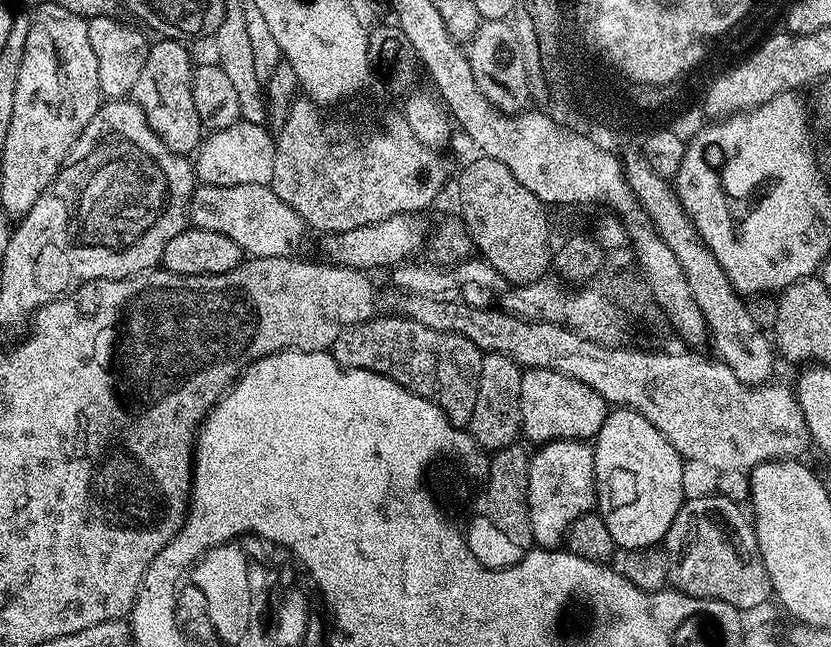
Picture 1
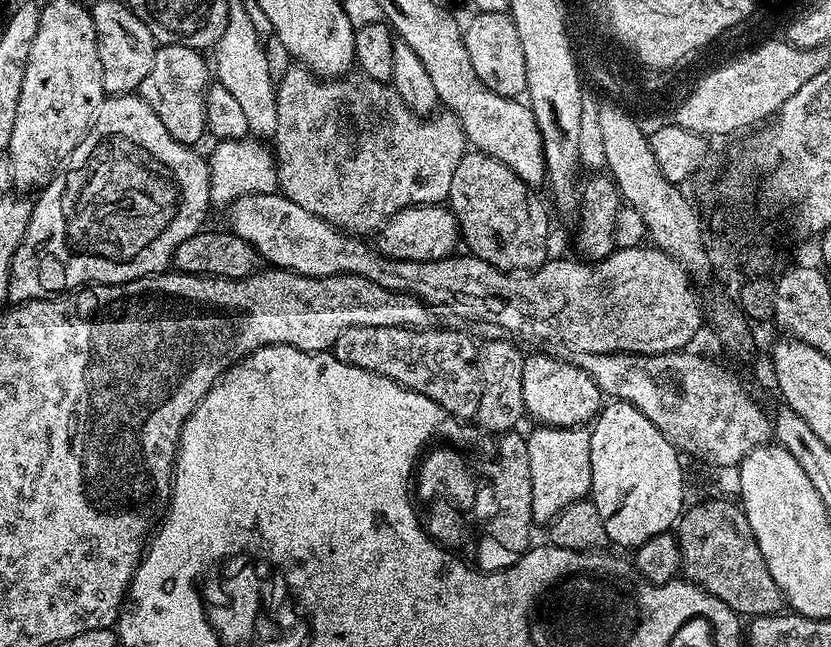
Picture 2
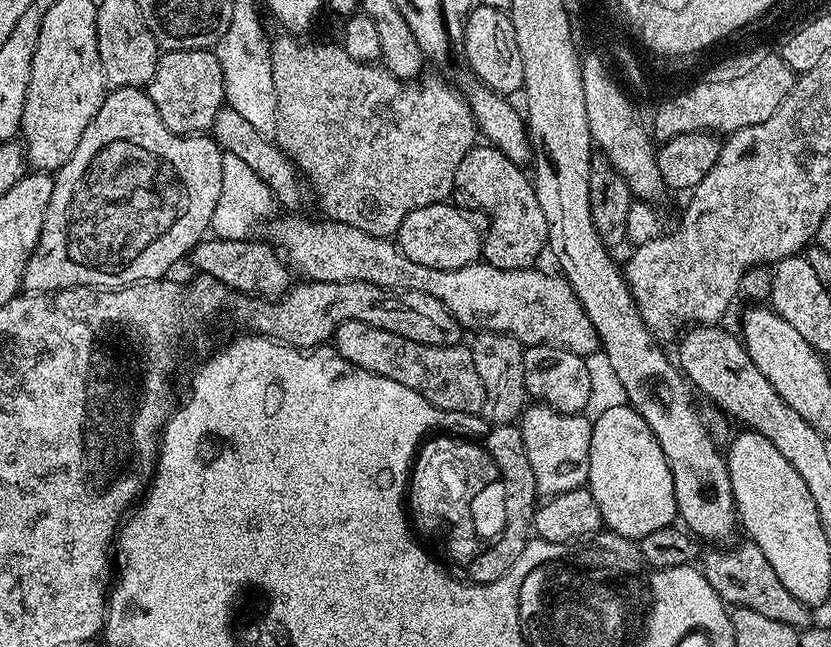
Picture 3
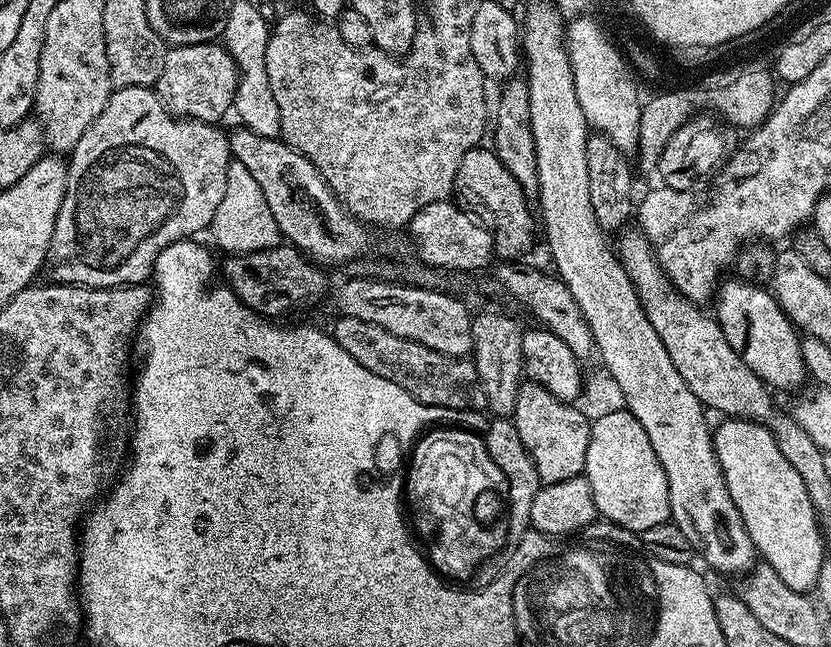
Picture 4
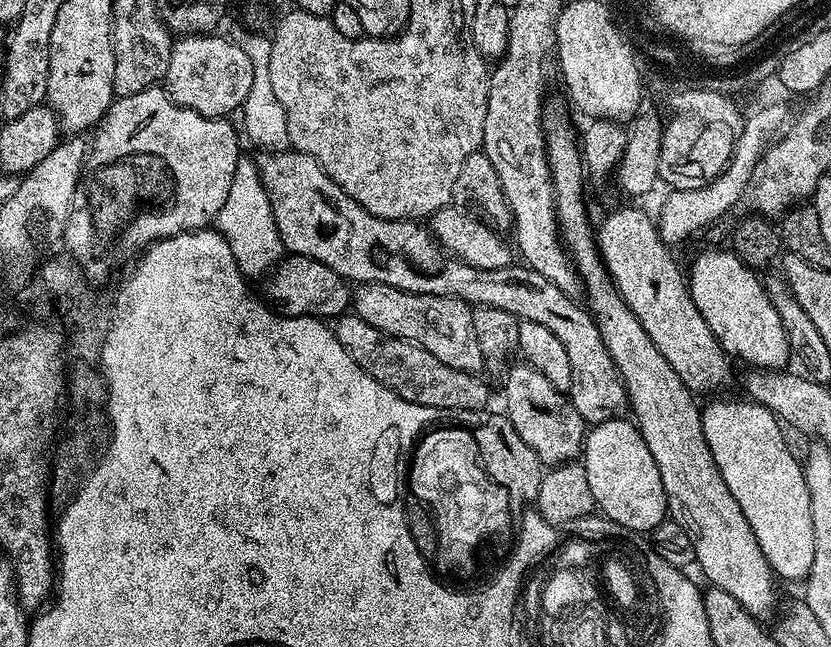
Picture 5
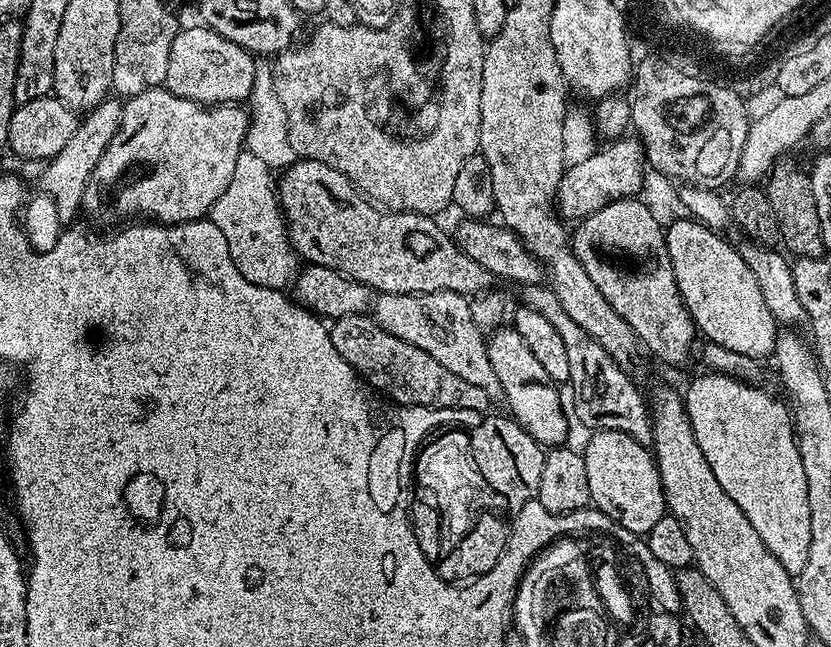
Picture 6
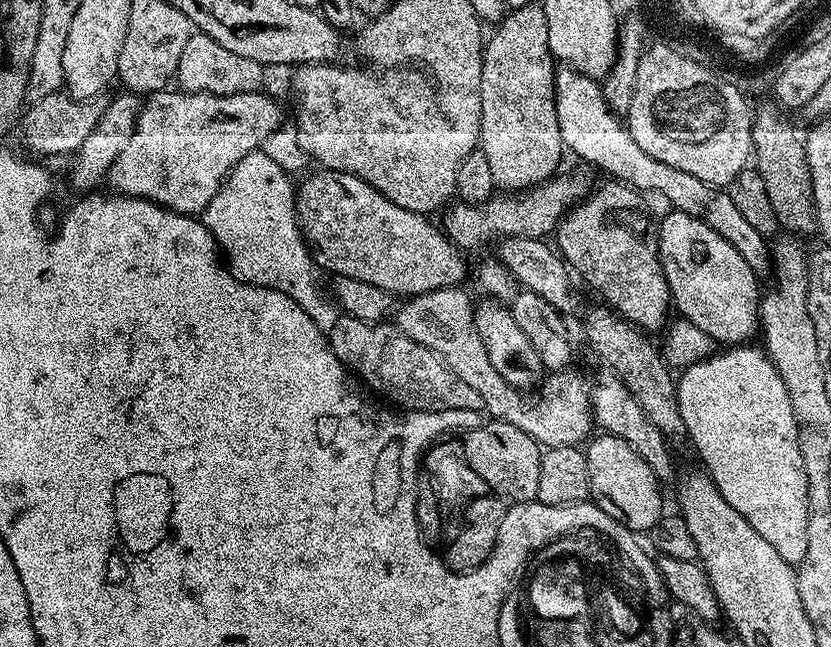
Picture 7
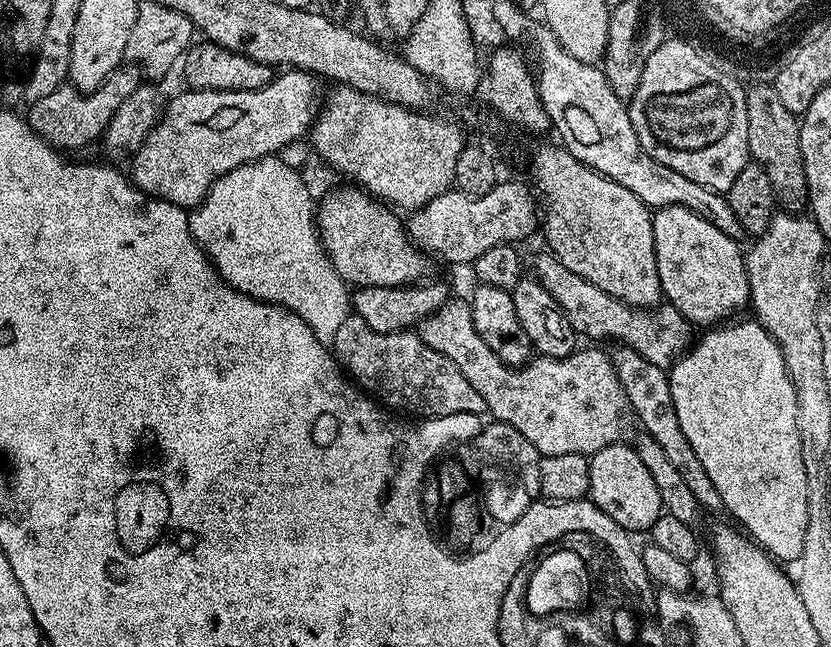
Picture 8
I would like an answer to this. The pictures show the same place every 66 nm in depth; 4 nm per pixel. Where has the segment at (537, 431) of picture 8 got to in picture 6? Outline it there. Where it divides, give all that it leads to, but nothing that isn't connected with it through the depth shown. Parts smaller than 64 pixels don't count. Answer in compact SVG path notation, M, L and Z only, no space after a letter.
M381 292L375 297L370 315L373 320L378 322L378 326L382 326L382 330L394 334L394 338L402 338L402 342L410 342L414 346L426 350L426 354L430 354L430 358L438 358L438 362L442 362L442 366L446 366L446 370L458 374L458 378L463 378L465 382L470 382L473 386L486 390L489 401L496 402L503 397L504 391L490 366L485 333L478 326L474 326L474 318L470 314L468 301L469 297L459 296L453 292L427 292L421 296Z

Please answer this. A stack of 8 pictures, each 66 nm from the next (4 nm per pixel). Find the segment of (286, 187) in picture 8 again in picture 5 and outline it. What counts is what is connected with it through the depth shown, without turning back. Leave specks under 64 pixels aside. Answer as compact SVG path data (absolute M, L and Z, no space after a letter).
M241 158L238 162L238 166L234 170L234 182L230 182L230 194L226 194L226 203L222 205L222 210L217 214L214 224L226 238L226 242L230 246L230 254L234 254L236 265L245 277L253 278L252 276L260 275L263 277L271 272L285 255L286 249L280 241L278 226L274 222L274 214L270 210L270 198L266 194L260 171L256 169L253 159Z

